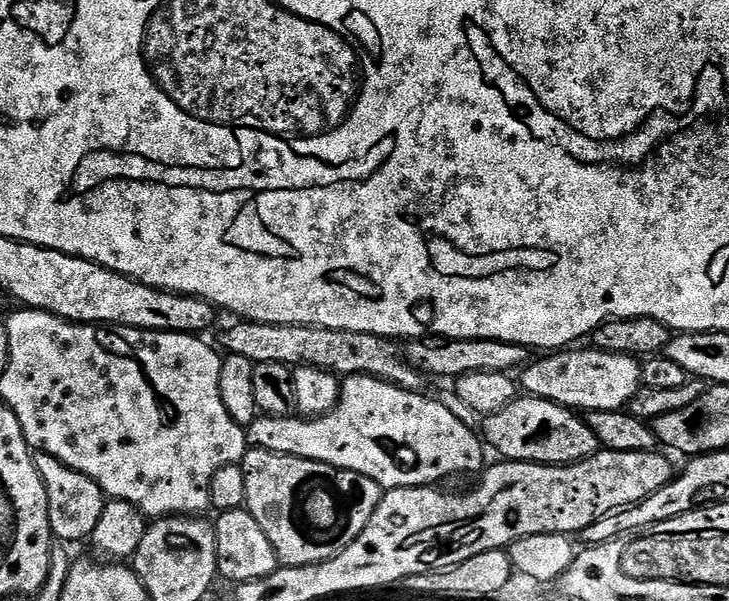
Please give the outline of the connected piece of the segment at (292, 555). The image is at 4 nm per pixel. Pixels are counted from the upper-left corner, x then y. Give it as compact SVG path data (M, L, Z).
M249 447L242 467L246 474L248 513L270 538L277 561L290 568L326 562L342 554L366 530L380 505L382 489L374 478L301 456Z

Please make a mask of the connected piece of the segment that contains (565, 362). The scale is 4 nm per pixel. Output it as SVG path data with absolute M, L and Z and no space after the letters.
M595 346L575 350L556 350L545 360L535 360L523 369L522 388L529 396L537 396L564 408L581 413L618 412L627 409L642 387L642 364L637 357L617 352L602 352Z

